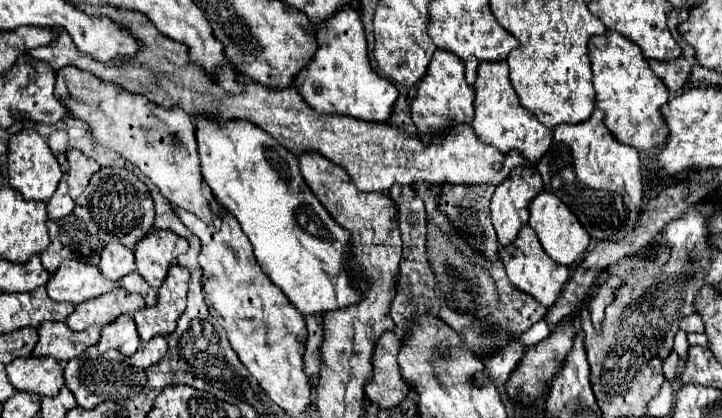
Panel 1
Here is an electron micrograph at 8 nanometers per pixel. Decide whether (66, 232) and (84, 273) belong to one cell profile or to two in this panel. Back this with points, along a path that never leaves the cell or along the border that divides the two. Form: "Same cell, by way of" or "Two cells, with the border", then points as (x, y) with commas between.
Two cells, with the border (51, 275), (54, 275), (58, 271), (60, 264), (62, 264), (62, 262), (66, 260), (79, 260), (97, 266)

